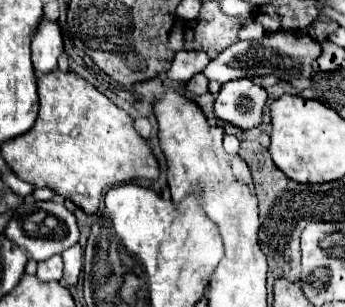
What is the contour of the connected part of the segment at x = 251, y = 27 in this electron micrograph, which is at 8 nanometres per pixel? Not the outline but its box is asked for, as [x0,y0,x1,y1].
[240,19,266,41]

